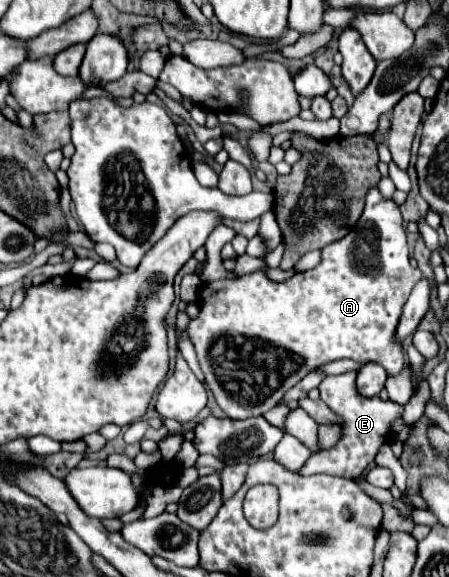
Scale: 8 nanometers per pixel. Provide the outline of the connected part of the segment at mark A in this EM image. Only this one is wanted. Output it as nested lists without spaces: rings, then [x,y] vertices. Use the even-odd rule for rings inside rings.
[[[371,187],[365,211],[353,233],[327,245],[321,253],[323,259],[315,269],[309,269],[305,275],[293,275],[281,283],[269,279],[267,267],[263,267],[235,279],[203,285],[199,315],[189,323],[187,331],[195,345],[201,371],[205,373],[205,383],[227,417],[249,419],[265,415],[281,401],[287,389],[319,365],[335,359],[353,359],[357,363],[375,361],[385,367],[388,375],[399,373],[403,367],[405,353],[403,341],[397,339],[397,325],[411,289],[423,275],[409,263],[399,205],[393,199],[385,199],[377,187]]]

